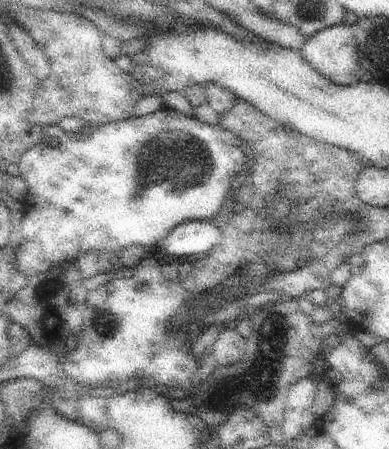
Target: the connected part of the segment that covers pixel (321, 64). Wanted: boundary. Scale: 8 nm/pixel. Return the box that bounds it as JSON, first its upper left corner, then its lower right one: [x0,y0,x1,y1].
[301,22,363,87]

